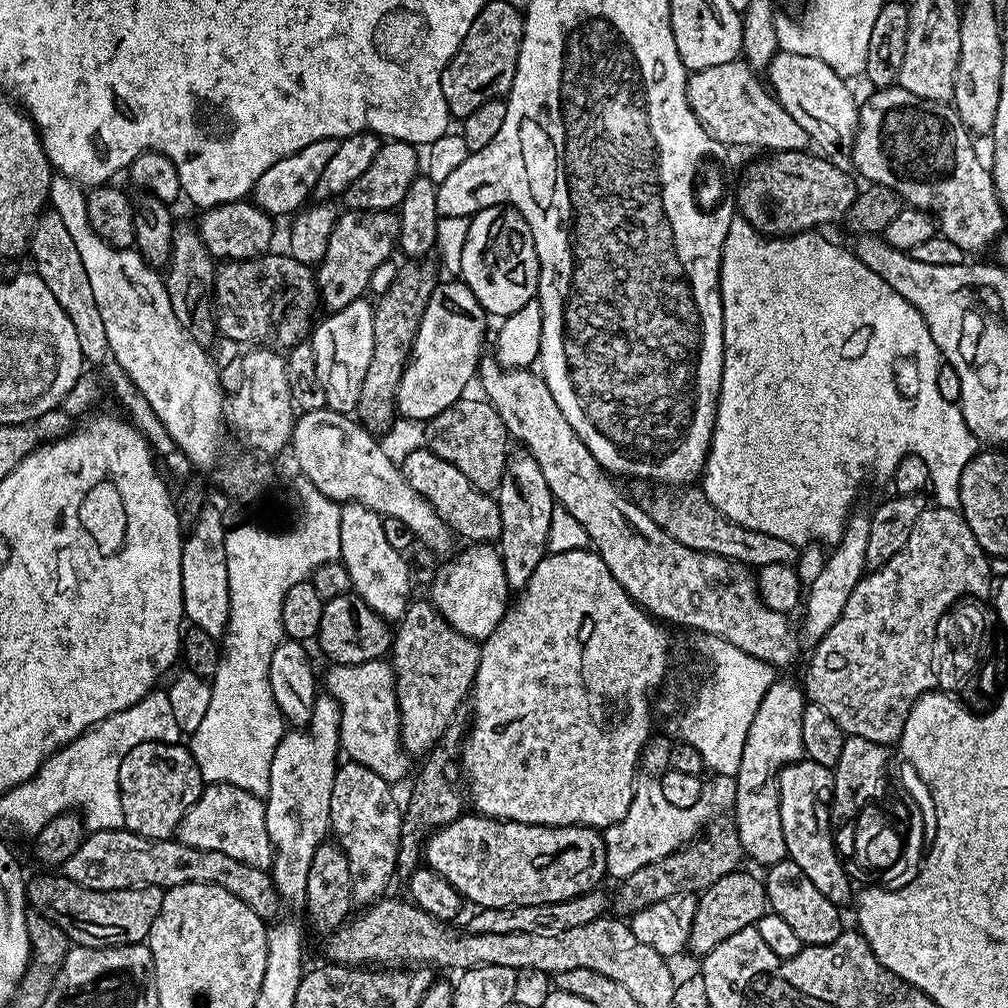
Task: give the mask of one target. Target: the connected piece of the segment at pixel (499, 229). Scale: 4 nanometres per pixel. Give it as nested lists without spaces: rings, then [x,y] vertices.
[[[489,206],[471,217],[469,233],[466,234],[462,279],[489,317],[503,318],[533,303],[539,277],[536,243],[526,218],[522,218],[518,209]]]

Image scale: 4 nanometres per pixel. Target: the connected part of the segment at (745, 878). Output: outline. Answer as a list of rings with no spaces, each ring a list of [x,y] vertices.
[[[737,870],[726,874],[718,878],[714,886],[699,893],[687,947],[687,951],[693,952],[697,958],[710,955],[722,942],[726,942],[726,938],[730,938],[730,934],[738,934],[738,930],[755,926],[769,911],[764,880],[744,871]]]

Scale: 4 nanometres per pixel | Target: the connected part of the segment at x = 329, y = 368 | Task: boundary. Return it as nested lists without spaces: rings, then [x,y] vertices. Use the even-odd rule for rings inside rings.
[[[364,298],[355,300],[350,302],[350,306],[325,315],[325,320],[321,324],[319,321],[310,333],[310,342],[314,346],[314,362],[318,366],[318,382],[322,382],[322,390],[326,390],[327,407],[336,412],[356,412],[362,378],[366,378],[370,358],[374,354],[373,305],[366,301]]]

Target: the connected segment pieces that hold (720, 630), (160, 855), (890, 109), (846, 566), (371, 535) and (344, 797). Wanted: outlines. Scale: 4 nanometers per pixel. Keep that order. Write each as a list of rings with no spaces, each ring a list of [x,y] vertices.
[[[484,358],[478,369],[478,384],[488,403],[498,410],[504,425],[508,427],[509,437],[521,440],[523,447],[538,462],[542,474],[546,478],[546,486],[550,486],[553,501],[567,511],[583,526],[589,536],[589,545],[606,562],[606,570],[614,574],[614,578],[630,594],[634,603],[639,604],[645,612],[669,625],[681,624],[684,628],[693,628],[693,633],[705,636],[717,636],[719,640],[738,646],[746,654],[767,664],[783,670],[796,656],[796,636],[788,625],[789,617],[778,610],[770,610],[760,599],[760,589],[753,569],[737,560],[727,560],[709,552],[699,552],[690,546],[682,546],[646,510],[642,510],[631,495],[623,496],[619,488],[612,482],[613,477],[605,472],[604,467],[590,454],[590,450],[578,438],[574,426],[566,422],[566,414],[558,410],[558,402],[554,402],[554,394],[550,394],[550,386],[546,386],[543,375],[532,368],[503,368],[494,358]]]
[[[125,827],[85,835],[78,850],[66,858],[62,874],[70,878],[70,882],[78,882],[78,886],[86,886],[90,890],[142,887],[167,890],[183,884],[222,886],[222,890],[230,890],[234,898],[242,898],[242,902],[246,902],[246,906],[250,906],[250,910],[266,922],[275,921],[276,911],[282,907],[271,871],[238,862],[238,858],[230,858],[230,854],[222,854],[218,850],[198,850],[194,846],[186,846],[175,838],[142,838]]]
[[[899,86],[878,88],[868,101],[859,105],[860,125],[856,127],[856,140],[850,149],[855,171],[865,176],[873,185],[889,187],[896,191],[905,205],[921,208],[936,217],[939,235],[954,242],[966,254],[991,249],[1001,232],[1005,231],[1006,213],[998,202],[996,187],[992,181],[992,170],[980,161],[972,145],[973,133],[961,122],[955,107],[938,100],[918,98],[910,90]]]
[[[859,514],[853,515],[848,523],[844,525],[844,533],[842,538],[831,549],[826,566],[823,567],[822,574],[815,579],[814,584],[806,588],[806,607],[804,612],[804,636],[809,640],[809,645],[815,646],[820,643],[820,639],[824,637],[830,630],[830,626],[834,626],[834,622],[838,622],[838,618],[846,610],[846,602],[850,602],[850,594],[854,590],[854,586],[858,586],[858,582],[866,575],[868,563],[866,562],[866,546],[869,545],[870,539],[870,515]]]
[[[355,502],[345,503],[340,508],[340,560],[350,574],[352,592],[362,597],[366,606],[382,620],[399,621],[408,609],[413,595],[412,576],[404,559],[405,553],[390,546],[383,519],[374,510]]]
[[[341,763],[334,774],[334,790],[330,790],[330,832],[346,854],[346,862],[350,862],[352,899],[360,906],[376,903],[398,876],[396,859],[404,814],[392,788],[389,781],[378,778],[374,770],[361,764]]]

